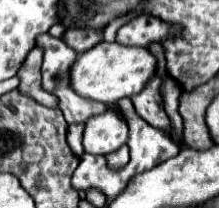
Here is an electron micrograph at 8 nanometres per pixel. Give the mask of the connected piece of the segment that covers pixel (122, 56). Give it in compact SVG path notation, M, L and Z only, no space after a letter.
M98 43L90 51L82 53L72 67L72 87L78 95L102 101L106 105L116 103L122 97L140 93L156 75L158 59L146 47L126 47L120 43Z

